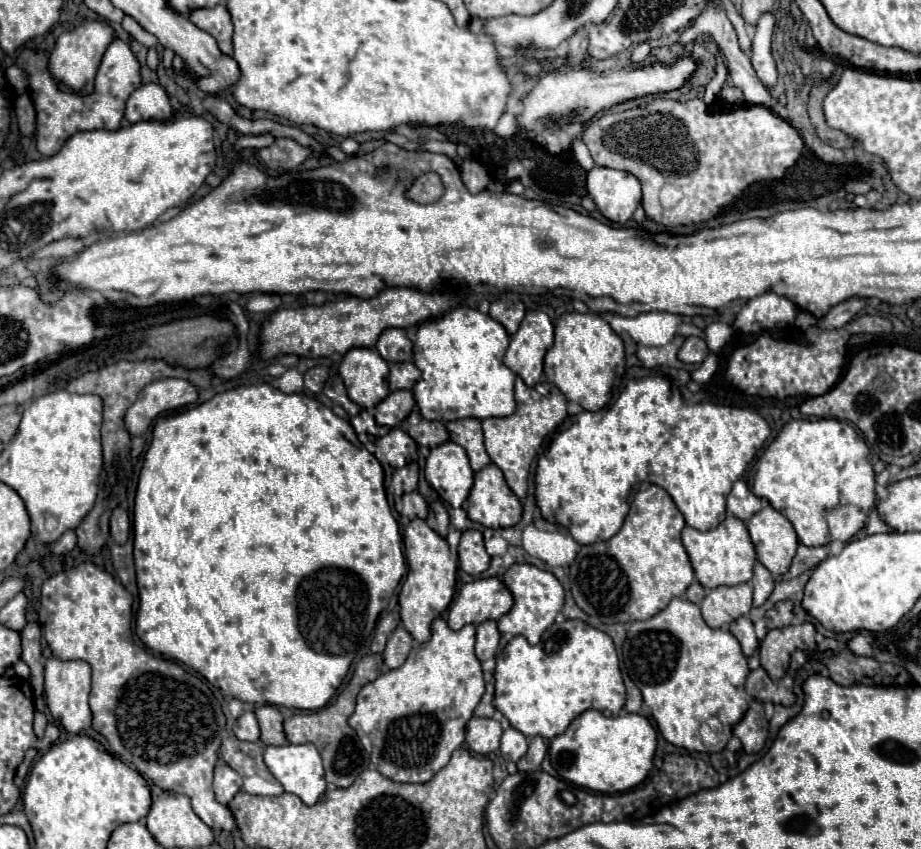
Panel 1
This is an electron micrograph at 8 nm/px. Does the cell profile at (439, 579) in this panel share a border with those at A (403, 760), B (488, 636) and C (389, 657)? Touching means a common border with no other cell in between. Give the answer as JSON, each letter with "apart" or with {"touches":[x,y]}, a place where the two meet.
{"A":{"touches":[430,630]},"B":"apart","C":{"touches":[408,632]}}

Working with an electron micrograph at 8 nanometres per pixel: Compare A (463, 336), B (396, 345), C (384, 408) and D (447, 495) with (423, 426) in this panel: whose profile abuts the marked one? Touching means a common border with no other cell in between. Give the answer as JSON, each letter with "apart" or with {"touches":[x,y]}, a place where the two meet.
{"A":{"touches":[428,419]},"B":"apart","C":{"touches":[408,414]},"D":{"touches":[440,444]}}

